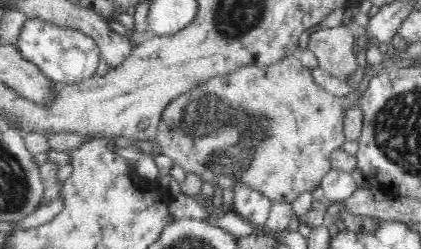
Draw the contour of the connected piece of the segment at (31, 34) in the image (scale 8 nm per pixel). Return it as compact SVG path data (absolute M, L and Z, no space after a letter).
M27 18L16 43L20 55L35 64L54 83L78 83L95 75L100 59L96 41L74 28L62 28L40 18Z

